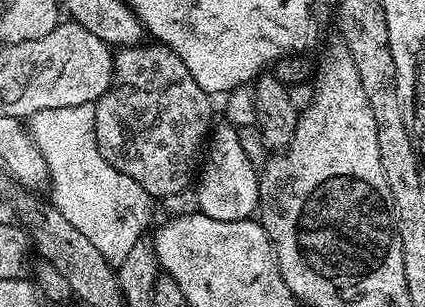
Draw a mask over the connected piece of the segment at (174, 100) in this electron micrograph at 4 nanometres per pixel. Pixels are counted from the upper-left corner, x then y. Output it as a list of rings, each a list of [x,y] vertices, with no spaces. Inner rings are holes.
[[[147,45],[114,51],[117,81],[94,103],[95,135],[101,156],[159,200],[175,196],[194,183],[213,126],[213,98],[189,76],[189,68],[168,46]]]

